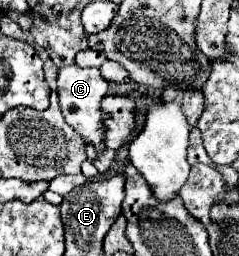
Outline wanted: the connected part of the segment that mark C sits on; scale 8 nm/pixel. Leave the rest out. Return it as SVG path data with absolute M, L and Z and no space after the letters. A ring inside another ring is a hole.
M69 65L59 69L57 75L59 103L65 121L83 137L85 143L93 145L99 153L105 151L105 123L101 119L101 99L107 95L107 81L101 77L97 67L83 69L79 65Z

